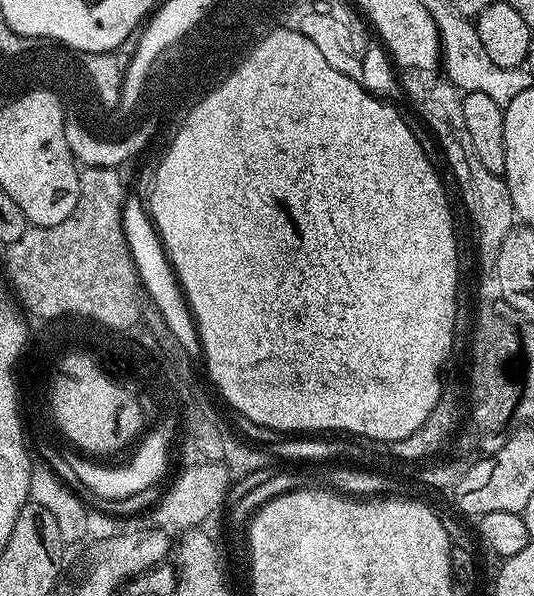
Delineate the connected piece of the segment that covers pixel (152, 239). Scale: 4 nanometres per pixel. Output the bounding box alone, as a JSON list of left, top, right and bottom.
[123,198,202,359]

